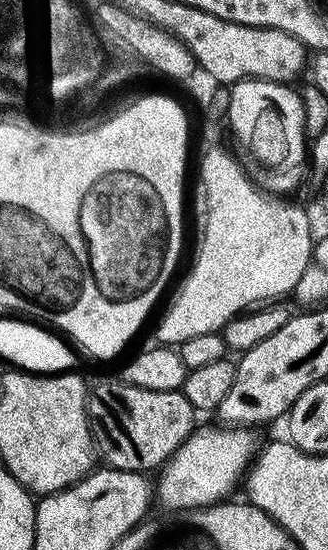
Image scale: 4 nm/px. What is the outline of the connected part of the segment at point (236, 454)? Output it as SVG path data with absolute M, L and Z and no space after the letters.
M215 425L216 427L197 426L192 436L180 446L168 459L163 467L159 468L154 479L154 499L157 504L164 506L168 513L177 511L194 511L197 507L212 507L216 503L223 503L236 486L241 486L246 472L257 454L255 430L235 425Z

